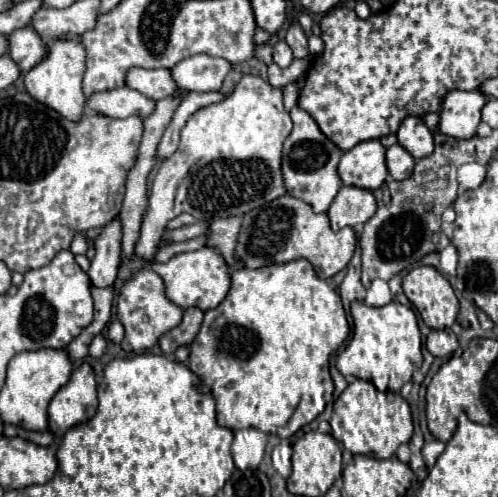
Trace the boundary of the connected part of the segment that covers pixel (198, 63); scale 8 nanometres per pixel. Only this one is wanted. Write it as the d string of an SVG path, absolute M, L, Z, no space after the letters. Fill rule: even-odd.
M193 55L177 63L171 73L177 85L185 91L219 91L231 69L233 65L223 57Z

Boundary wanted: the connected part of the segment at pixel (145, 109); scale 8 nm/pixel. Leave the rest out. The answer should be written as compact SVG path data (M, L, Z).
M121 87L107 93L95 93L91 99L87 99L87 109L93 113L103 113L119 119L131 115L139 115L141 119L145 119L149 117L149 113L153 113L155 101L135 89Z

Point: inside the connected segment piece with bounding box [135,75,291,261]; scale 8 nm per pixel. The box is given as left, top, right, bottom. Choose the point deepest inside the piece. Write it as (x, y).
(229, 160)

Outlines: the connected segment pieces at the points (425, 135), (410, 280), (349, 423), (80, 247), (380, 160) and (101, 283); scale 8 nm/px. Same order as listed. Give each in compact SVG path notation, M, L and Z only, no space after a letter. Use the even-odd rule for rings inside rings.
M405 117L397 131L399 145L403 145L415 159L427 157L433 153L433 133L427 129L425 121L421 117Z
M415 267L403 279L407 299L417 307L431 329L447 329L455 323L459 301L451 283L435 267Z
M355 379L351 385L347 385L339 399L334 401L329 423L331 434L339 443L343 443L343 448L351 453L369 455L377 459L389 459L391 455L395 455L397 447L401 443L409 443L413 435L409 403L399 393L381 393L371 381L363 379Z
M79 231L71 243L71 253L77 255L77 253L85 253L87 251L87 233L85 231Z
M379 139L357 143L353 149L345 151L339 161L339 177L345 185L375 191L385 183L387 175L385 147Z
M113 219L103 227L101 235L95 239L95 259L87 271L95 287L111 287L117 277L117 267L121 261L121 223Z

